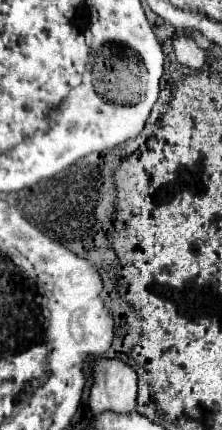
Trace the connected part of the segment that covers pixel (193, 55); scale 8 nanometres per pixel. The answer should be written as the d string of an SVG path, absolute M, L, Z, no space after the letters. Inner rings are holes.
M184 35L174 39L174 53L176 53L176 59L190 69L200 69L206 57L204 51L190 37L184 37Z

